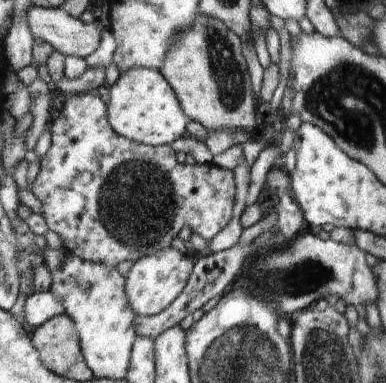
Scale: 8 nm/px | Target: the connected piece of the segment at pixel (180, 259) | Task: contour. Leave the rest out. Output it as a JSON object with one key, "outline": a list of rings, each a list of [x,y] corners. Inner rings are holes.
{"outline":[[[166,247],[139,258],[125,277],[125,293],[132,310],[140,316],[151,317],[168,308],[184,290],[196,258],[189,253],[181,253]]]}

